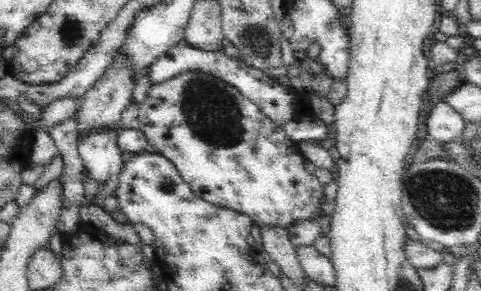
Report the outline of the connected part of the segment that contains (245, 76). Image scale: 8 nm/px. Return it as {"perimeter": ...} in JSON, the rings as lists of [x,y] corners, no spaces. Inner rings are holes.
{"perimeter":[[[184,40],[166,50],[166,53],[162,53],[152,65],[149,65],[147,68],[147,80],[151,85],[158,85],[190,71],[217,77],[224,83],[235,87],[247,99],[258,105],[269,119],[272,119],[274,123],[282,127],[288,121],[294,121],[303,114],[302,108],[293,105],[293,97],[290,92],[277,80],[266,76],[258,68],[251,66],[242,59],[232,58],[222,51],[214,53],[199,52],[197,49],[191,48]]]}

